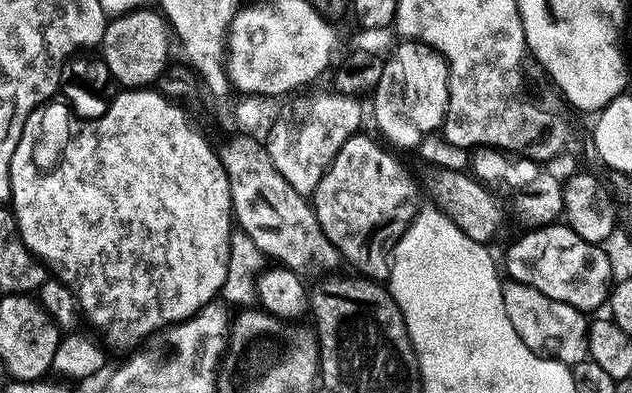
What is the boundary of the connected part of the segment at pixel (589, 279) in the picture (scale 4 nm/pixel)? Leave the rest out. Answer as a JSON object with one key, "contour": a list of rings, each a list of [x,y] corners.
{"contour":[[[566,222],[522,232],[523,236],[507,251],[507,271],[512,280],[528,283],[553,301],[575,306],[584,313],[595,313],[608,302],[613,286],[610,259],[598,243],[585,241]]]}

